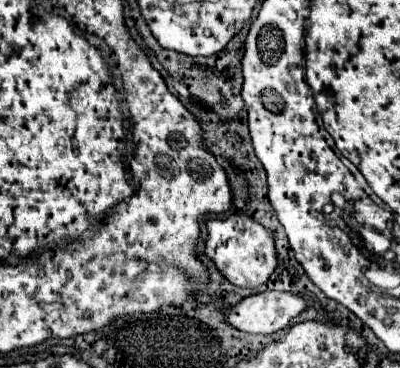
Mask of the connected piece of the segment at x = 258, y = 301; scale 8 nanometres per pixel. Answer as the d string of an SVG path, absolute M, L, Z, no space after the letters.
M264 291L242 299L228 313L228 323L244 333L276 333L306 309L306 301L284 291Z

